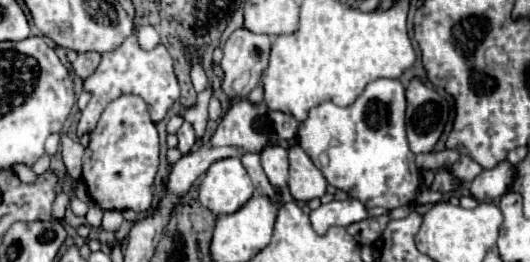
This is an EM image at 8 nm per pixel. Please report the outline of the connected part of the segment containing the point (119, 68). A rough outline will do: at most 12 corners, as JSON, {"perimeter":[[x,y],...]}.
{"perimeter":[[136,35],[102,55],[84,89],[78,135],[104,107],[140,95],[156,123],[180,97],[166,47],[142,51]]}

